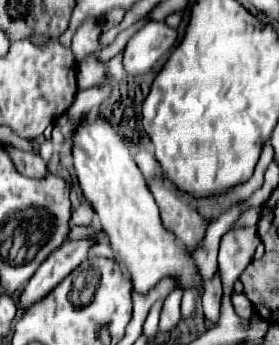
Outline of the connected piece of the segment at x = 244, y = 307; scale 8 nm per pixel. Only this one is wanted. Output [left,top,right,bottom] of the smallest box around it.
[232,293,253,320]

